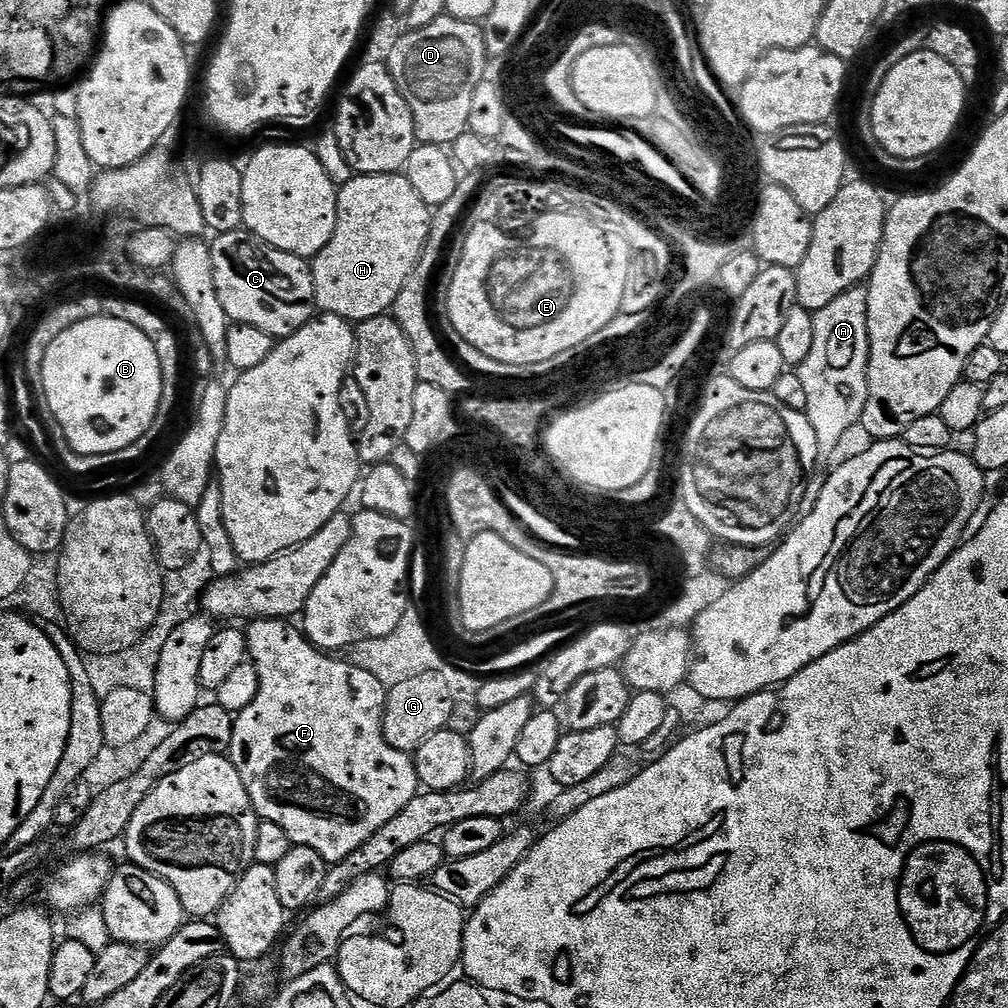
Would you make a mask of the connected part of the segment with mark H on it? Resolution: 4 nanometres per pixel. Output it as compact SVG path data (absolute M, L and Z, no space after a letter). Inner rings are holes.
M356 174L352 180L339 185L336 193L334 234L330 242L326 242L324 249L310 260L317 309L321 313L349 322L385 315L398 298L402 286L406 286L406 278L410 278L426 246L432 229L433 215L433 209L429 208L426 202L422 202L418 190L410 186L407 176L403 174Z

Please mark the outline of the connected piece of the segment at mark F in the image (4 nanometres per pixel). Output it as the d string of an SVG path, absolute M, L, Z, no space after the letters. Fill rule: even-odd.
M256 618L247 625L248 654L251 663L255 664L258 670L258 698L254 698L254 702L250 702L246 710L235 713L232 721L232 745L228 748L227 755L242 778L242 786L246 786L246 794L250 794L252 809L257 817L260 820L269 820L282 826L282 830L290 834L293 845L301 844L310 850L318 850L318 854L322 854L322 858L328 861L329 865L333 865L342 858L346 858L346 854L358 850L358 846L362 846L362 842L366 842L366 838L370 838L374 830L382 830L382 826L386 826L386 822L390 822L394 814L399 814L407 806L410 798L418 795L422 785L416 773L415 759L407 752L394 750L384 737L382 718L384 717L384 703L388 697L384 684L378 682L374 674L354 666L347 659L336 660L340 658L317 648L297 625L295 628L292 624L295 623L287 619Z

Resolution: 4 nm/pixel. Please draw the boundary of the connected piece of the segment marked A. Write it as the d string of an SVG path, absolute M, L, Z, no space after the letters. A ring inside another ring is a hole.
M857 286L843 292L830 306L813 315L814 347L806 362L798 366L806 390L806 415L814 426L821 457L827 458L844 440L844 435L859 425L868 397L868 293Z

